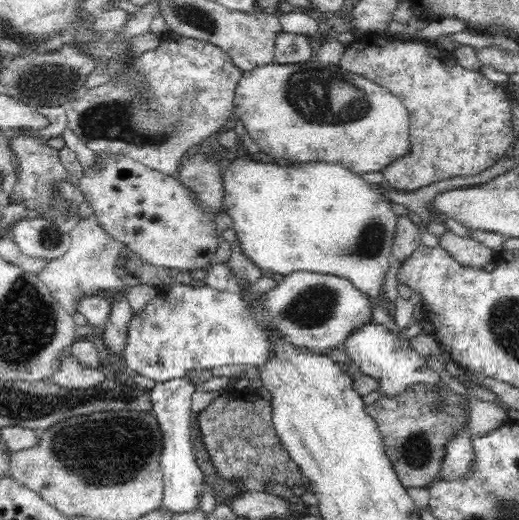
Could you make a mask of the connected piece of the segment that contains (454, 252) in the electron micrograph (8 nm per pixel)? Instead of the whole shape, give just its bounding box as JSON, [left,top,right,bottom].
[438,231,494,268]

